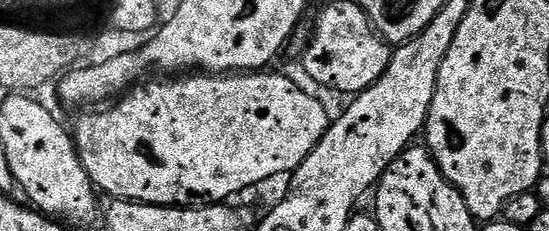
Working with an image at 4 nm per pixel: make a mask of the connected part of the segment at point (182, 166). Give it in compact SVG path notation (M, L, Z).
M248 71L245 73L233 73L230 75L179 75L174 79L159 79L163 81L151 81L139 83L126 95L120 96L114 102L112 109L104 108L102 111L87 111L83 118L73 125L75 150L79 153L79 161L85 167L91 184L96 190L103 189L111 199L124 201L144 201L150 205L178 205L190 206L192 203L223 203L234 193L242 189L251 189L270 177L279 177L294 173L297 166L308 157L317 147L317 143L327 134L329 116L327 109L311 93L306 93L295 81L282 77L272 71Z

